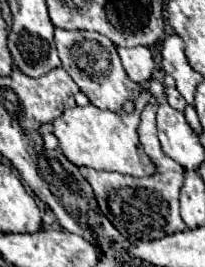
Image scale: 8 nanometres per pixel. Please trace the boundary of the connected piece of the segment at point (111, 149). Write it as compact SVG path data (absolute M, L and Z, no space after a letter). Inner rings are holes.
M143 91L139 99L135 101L135 113L131 115L119 115L113 111L101 111L95 105L87 107L71 107L65 109L55 121L53 121L53 135L59 141L61 153L77 167L85 165L97 171L117 171L133 177L151 175L155 171L151 159L143 153L139 139L137 139L137 125L139 125L139 113L149 103L151 95L149 91Z

